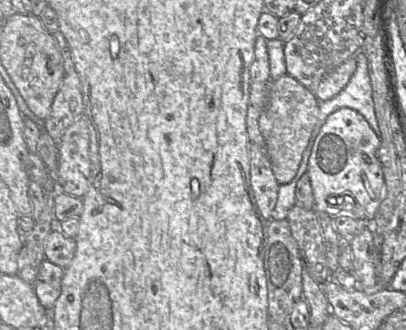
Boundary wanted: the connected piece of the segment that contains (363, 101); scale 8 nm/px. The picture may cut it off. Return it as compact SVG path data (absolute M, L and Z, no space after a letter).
M360 51L357 52L356 61L356 71L347 86L334 98L320 102L319 120L312 137L317 137L330 114L344 107L351 108L363 115L375 133L381 137L366 55Z

